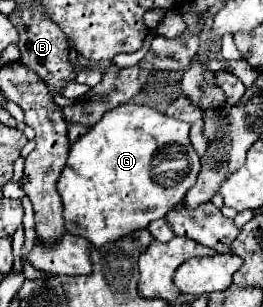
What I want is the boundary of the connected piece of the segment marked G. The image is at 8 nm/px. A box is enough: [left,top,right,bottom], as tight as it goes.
[57,104,201,248]

